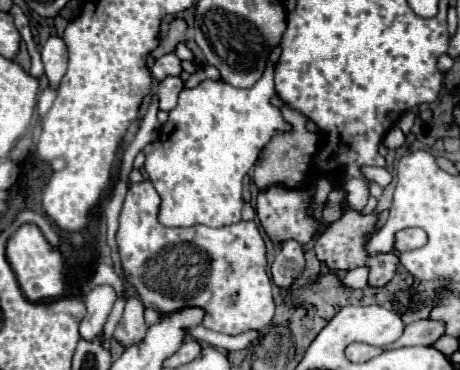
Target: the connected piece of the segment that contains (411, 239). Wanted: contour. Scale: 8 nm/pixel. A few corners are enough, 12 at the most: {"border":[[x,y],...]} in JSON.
{"border":[[407,228],[397,234],[397,250],[421,248],[427,234],[421,228]]}

